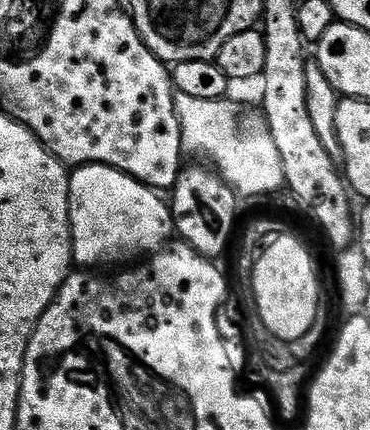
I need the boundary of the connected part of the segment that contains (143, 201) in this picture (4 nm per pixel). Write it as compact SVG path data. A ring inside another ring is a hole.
M103 164L76 167L69 175L69 227L74 263L81 268L101 268L97 266L113 266L116 262L129 264L156 254L175 234L170 203L161 198L164 197L152 186L145 186L121 170Z

